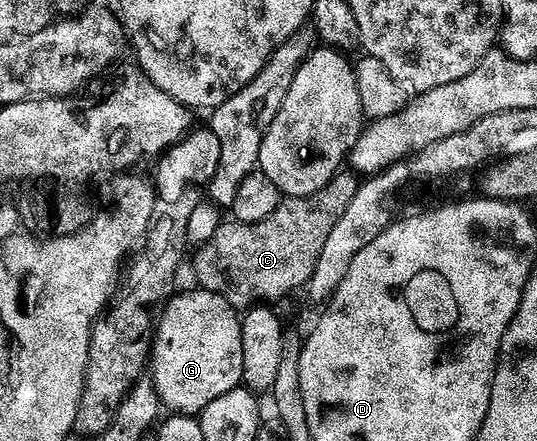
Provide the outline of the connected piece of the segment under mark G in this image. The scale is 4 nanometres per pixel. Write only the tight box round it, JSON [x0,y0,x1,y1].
[149,288,243,416]

